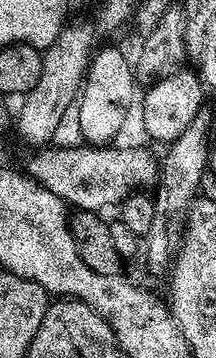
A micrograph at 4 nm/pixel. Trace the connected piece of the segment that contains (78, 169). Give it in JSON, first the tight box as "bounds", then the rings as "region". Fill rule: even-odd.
{"bounds":[28,145,159,211],"region":[[[129,145],[126,149],[113,149],[114,147],[74,147],[74,148],[42,148],[29,163],[28,176],[34,181],[46,185],[55,195],[62,197],[74,210],[101,211],[104,205],[120,206],[130,194],[148,190],[156,186],[159,181],[159,161],[153,158],[145,149],[137,145]]]}

